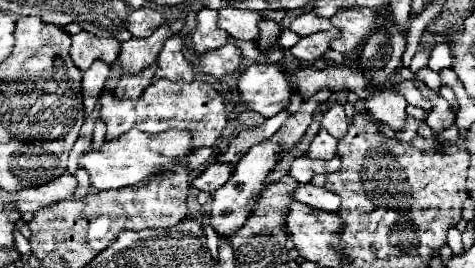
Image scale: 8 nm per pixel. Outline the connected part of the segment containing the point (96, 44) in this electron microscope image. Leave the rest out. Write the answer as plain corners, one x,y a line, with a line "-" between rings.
79,32
73,34
71,44
71,58
77,68
87,70
93,60
103,60
107,64
113,64
117,60
117,52
121,50
121,42
117,38
99,38
91,32

